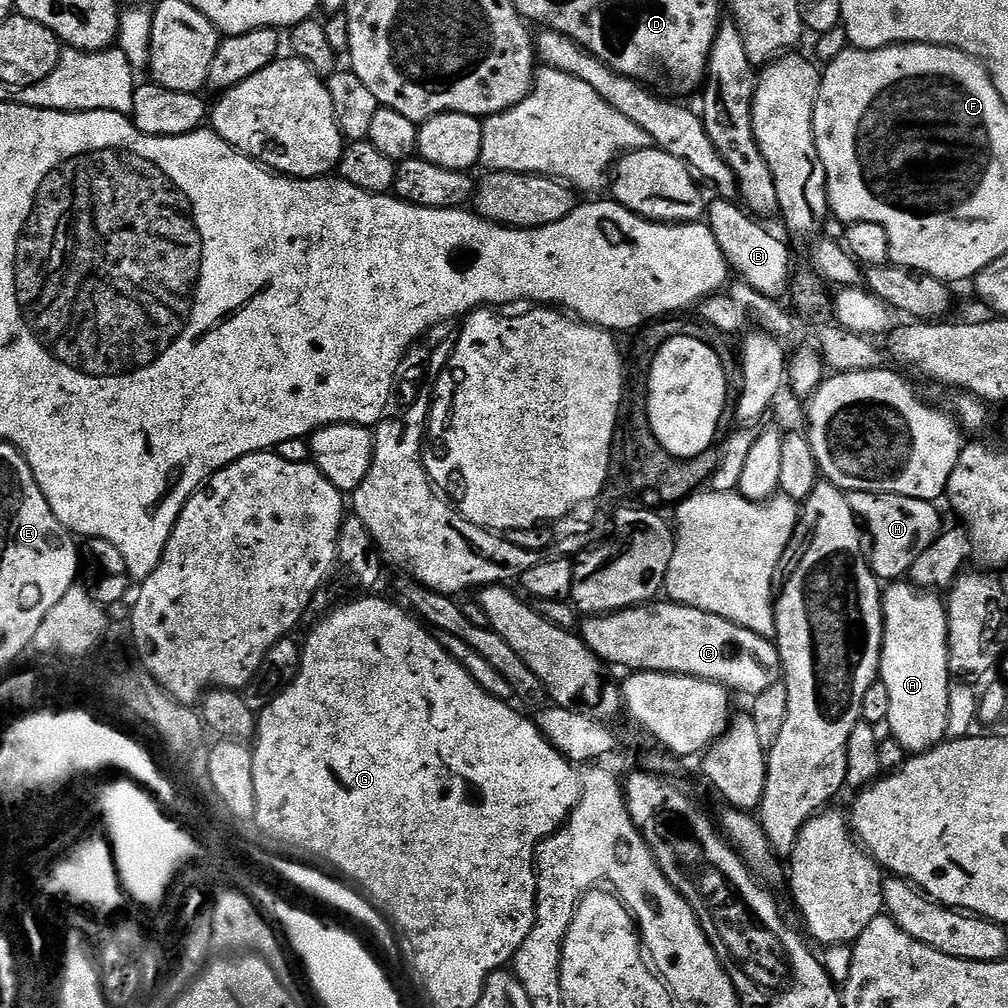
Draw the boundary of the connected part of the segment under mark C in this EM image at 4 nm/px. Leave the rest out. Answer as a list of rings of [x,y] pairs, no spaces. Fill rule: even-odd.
[[[649,602],[637,604],[634,608],[623,608],[621,612],[592,614],[588,620],[579,625],[578,632],[585,646],[593,652],[605,665],[617,664],[620,668],[628,668],[634,672],[669,672],[679,676],[693,676],[709,680],[731,690],[733,693],[745,692],[748,698],[758,695],[766,686],[777,683],[781,679],[780,651],[767,636],[754,634],[754,630],[746,630],[718,614],[710,614],[706,610],[691,608],[685,604],[671,602]]]

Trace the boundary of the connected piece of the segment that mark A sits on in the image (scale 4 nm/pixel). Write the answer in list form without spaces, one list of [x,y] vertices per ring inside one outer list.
[[[911,582],[889,583],[882,592],[884,637],[878,679],[890,694],[886,728],[892,731],[889,732],[891,739],[899,742],[909,754],[928,752],[945,743],[948,723],[952,720],[954,677],[948,670],[948,609],[945,601],[936,596],[939,595],[935,591],[918,588]]]

